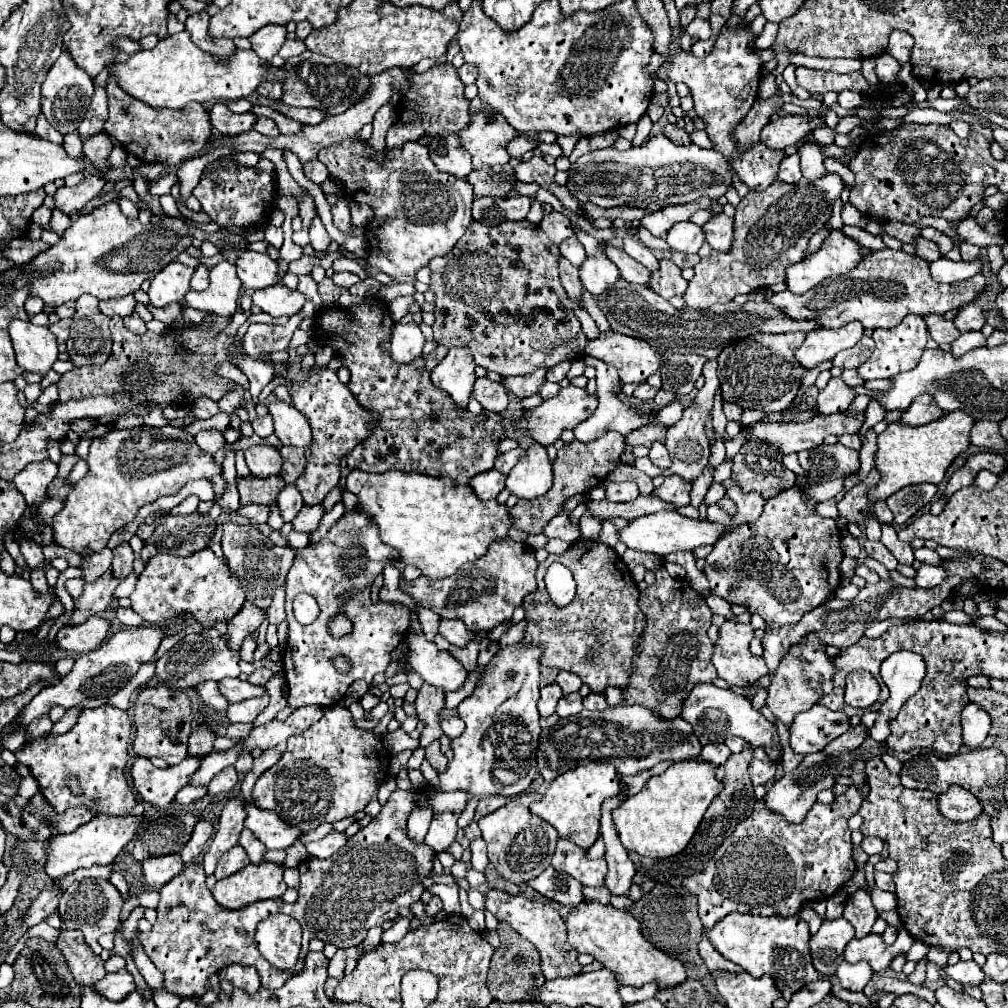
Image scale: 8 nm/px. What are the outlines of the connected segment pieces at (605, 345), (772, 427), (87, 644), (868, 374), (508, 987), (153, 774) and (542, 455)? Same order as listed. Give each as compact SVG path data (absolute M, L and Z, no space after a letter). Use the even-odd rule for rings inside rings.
M614 331L612 333L600 333L598 339L588 341L586 355L602 359L602 361L614 365L618 369L618 375L620 375L622 383L642 383L652 373L656 373L658 367L660 367L660 363L662 363L660 353L654 351L646 341L634 339L634 337L626 337L626 335L620 335L620 333L614 333Z
M832 413L832 415L816 415L812 421L806 421L806 423L756 423L748 429L746 437L748 439L764 439L768 441L770 445L778 447L782 453L798 453L798 451L804 451L804 449L812 449L812 447L818 447L824 437L828 435L834 435L834 437L840 437L844 433L850 433L850 435L858 435L860 429L862 429L862 423L866 421L866 415L864 413L858 413L858 415L848 415L848 413Z
M90 617L78 627L62 627L56 635L56 643L68 653L88 653L94 651L108 635L110 621L104 617Z
M916 315L906 317L900 325L892 329L876 329L872 339L876 341L876 349L872 357L858 367L858 373L868 381L868 379L890 379L902 371L910 371L910 367L918 365L918 359L922 357L922 351L926 349L928 341L928 329L924 319L918 319Z
M498 923L496 931L500 935L500 947L494 951L488 969L490 995L496 1001L518 1001L518 1003L534 1001L536 999L534 991L544 983L538 949L530 941L522 939L522 935L518 935L508 923ZM514 955L526 955L526 959L522 959L522 963L514 963Z
M188 755L178 765L158 769L148 759L136 757L130 773L132 773L134 787L140 795L140 799L144 799L144 803L150 803L156 807L166 807L168 803L174 801L176 793L190 783L190 777L200 767L200 761L202 759Z
M532 445L506 479L506 489L520 499L536 499L552 487L552 461L544 447Z

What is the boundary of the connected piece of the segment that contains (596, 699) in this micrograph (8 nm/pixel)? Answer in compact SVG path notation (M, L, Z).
M590 693L590 695L584 699L584 707L586 707L586 709L598 709L598 711L606 709L608 703L606 703L604 693Z

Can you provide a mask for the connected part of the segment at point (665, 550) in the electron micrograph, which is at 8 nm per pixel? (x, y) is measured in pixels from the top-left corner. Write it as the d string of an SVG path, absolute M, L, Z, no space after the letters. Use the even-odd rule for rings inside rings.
M658 511L652 515L638 517L630 521L628 527L622 529L620 541L626 543L630 549L638 549L644 553L656 553L656 555L668 555L674 551L694 551L700 545L714 545L724 535L724 525L714 523L708 519L690 519L680 515L678 511Z

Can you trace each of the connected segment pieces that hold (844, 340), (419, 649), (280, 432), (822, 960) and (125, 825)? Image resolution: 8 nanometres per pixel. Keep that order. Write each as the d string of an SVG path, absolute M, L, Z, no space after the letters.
M852 321L840 329L814 329L806 335L804 345L796 351L802 367L812 369L822 361L832 359L836 353L854 347L862 339L862 323Z
M410 633L408 647L410 653L406 671L416 671L426 683L446 691L458 691L464 685L468 671L462 663L448 651L438 649L436 643L424 637L424 633Z
M272 401L268 405L268 411L274 419L274 433L284 445L294 445L302 449L310 447L312 433L306 415L284 401Z
M838 917L834 921L824 921L820 931L810 937L810 955L814 969L830 977L836 973L838 963L844 961L844 947L854 937L854 927L844 919Z
M98 815L90 823L74 829L72 833L54 835L46 847L46 863L44 873L52 879L64 877L80 867L92 867L92 865L108 865L114 861L114 857L122 851L122 847L134 837L138 825L142 823L142 817L126 815L126 817L112 817L112 815Z

